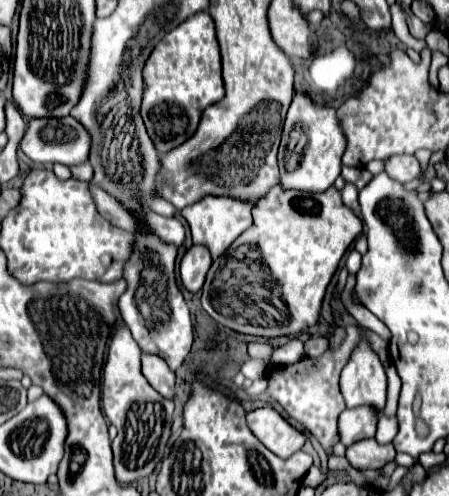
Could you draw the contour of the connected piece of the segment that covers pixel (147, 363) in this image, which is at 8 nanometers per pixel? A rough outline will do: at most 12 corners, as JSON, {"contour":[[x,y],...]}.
{"contour":[[142,354],[142,374],[158,394],[174,398],[176,374],[160,356]]}

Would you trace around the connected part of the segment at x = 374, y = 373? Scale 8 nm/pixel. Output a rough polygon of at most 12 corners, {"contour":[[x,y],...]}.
{"contour":[[362,342],[344,366],[340,392],[346,408],[382,414],[382,362]]}

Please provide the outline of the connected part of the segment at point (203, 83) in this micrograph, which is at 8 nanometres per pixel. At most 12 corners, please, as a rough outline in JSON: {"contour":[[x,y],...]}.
{"contour":[[214,20],[168,32],[144,66],[140,116],[158,154],[222,100]]}

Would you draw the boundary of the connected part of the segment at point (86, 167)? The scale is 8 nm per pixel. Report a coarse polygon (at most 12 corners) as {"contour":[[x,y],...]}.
{"contour":[[89,162],[71,166],[75,179],[90,181],[93,168]]}

